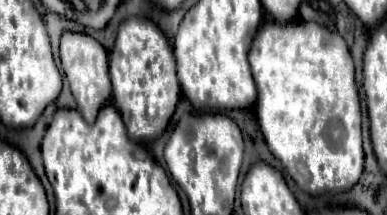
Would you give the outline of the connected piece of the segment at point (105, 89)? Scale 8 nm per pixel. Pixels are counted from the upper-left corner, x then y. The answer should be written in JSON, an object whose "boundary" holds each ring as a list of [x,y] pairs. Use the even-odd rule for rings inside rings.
{"boundary":[[[63,32],[61,36],[61,66],[69,80],[71,94],[77,102],[77,110],[81,116],[93,124],[97,118],[97,112],[107,104],[111,98],[111,80],[109,80],[109,68],[107,68],[107,50],[91,36],[79,34],[79,32]]]}

